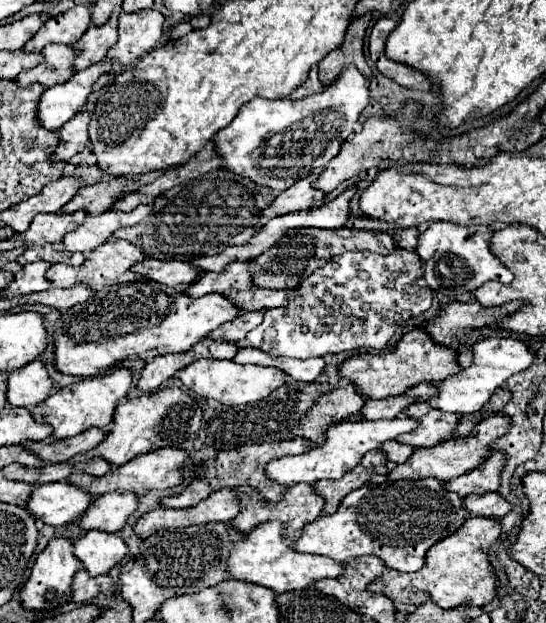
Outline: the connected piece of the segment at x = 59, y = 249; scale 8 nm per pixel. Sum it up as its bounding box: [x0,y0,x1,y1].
[16,243,84,265]

